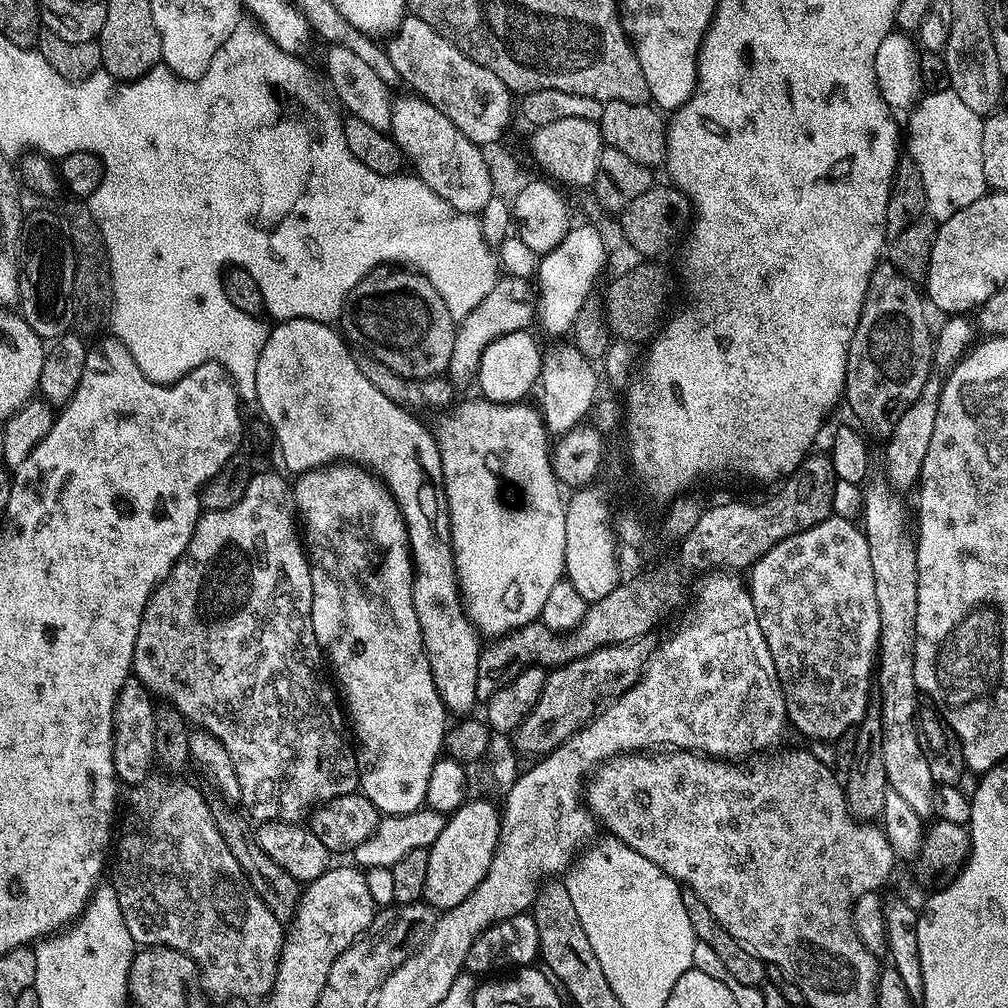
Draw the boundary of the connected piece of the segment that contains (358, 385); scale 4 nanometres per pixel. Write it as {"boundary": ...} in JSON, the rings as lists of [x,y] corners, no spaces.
{"boundary":[[[286,320],[277,323],[269,331],[268,340],[262,347],[261,356],[258,358],[257,366],[257,398],[255,403],[260,406],[259,415],[268,421],[268,427],[272,430],[275,447],[280,447],[280,456],[284,459],[286,467],[292,471],[292,474],[310,472],[314,468],[335,465],[337,462],[347,462],[349,465],[363,469],[371,473],[376,480],[382,482],[389,495],[396,502],[400,509],[400,515],[404,518],[404,525],[408,531],[408,546],[412,554],[412,593],[414,594],[414,610],[418,614],[418,626],[422,630],[422,642],[424,643],[424,652],[428,655],[430,662],[430,674],[434,678],[434,686],[442,698],[445,709],[449,713],[460,712],[456,714],[468,714],[472,707],[478,704],[476,699],[476,686],[478,684],[478,658],[482,647],[481,637],[478,635],[478,629],[472,623],[468,616],[464,597],[460,593],[460,579],[456,576],[456,559],[452,553],[452,527],[448,517],[448,503],[444,493],[444,475],[442,474],[442,462],[440,461],[440,447],[436,445],[435,435],[431,431],[427,432],[419,424],[417,417],[413,413],[400,408],[390,398],[379,392],[375,386],[370,386],[370,378],[362,374],[357,357],[352,357],[349,345],[346,343],[343,335],[331,323],[321,322],[319,320]]]}

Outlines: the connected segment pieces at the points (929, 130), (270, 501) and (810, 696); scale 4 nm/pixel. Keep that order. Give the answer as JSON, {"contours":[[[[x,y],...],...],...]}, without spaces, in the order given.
{"contours":[[[[944,86],[939,90],[928,92],[929,96],[921,95],[916,100],[914,107],[907,113],[908,116],[908,132],[906,128],[906,152],[914,158],[914,162],[918,162],[918,171],[922,173],[922,182],[926,186],[926,202],[929,206],[929,212],[933,218],[939,222],[950,218],[954,214],[958,214],[958,210],[966,210],[966,206],[970,206],[970,202],[978,202],[978,198],[982,198],[989,191],[986,182],[986,174],[982,174],[982,126],[983,119],[974,110],[970,110],[970,106],[966,106],[966,102],[962,102],[962,98],[958,98],[958,94],[954,94],[951,87]]],[[[257,471],[250,478],[250,486],[246,486],[246,494],[237,504],[230,506],[230,510],[214,510],[201,515],[186,550],[180,555],[168,577],[152,593],[138,626],[131,675],[152,698],[165,700],[168,703],[165,705],[183,716],[189,725],[201,724],[208,728],[204,729],[207,735],[224,745],[225,752],[232,758],[238,778],[240,804],[249,817],[253,816],[253,821],[280,820],[283,824],[299,825],[307,821],[318,808],[328,805],[332,799],[355,793],[360,787],[358,756],[350,740],[348,745],[348,740],[344,737],[346,716],[338,703],[337,689],[328,685],[328,680],[320,669],[320,660],[322,664],[322,649],[314,634],[312,621],[312,566],[308,562],[308,554],[298,531],[298,509],[293,485],[289,481],[287,484],[276,472]]],[[[833,514],[827,520],[818,522],[818,526],[810,526],[810,530],[802,530],[774,546],[769,552],[762,554],[750,569],[750,591],[754,610],[758,614],[758,626],[762,626],[762,634],[766,638],[766,646],[770,646],[770,654],[774,658],[774,670],[780,679],[782,694],[786,702],[789,725],[797,728],[812,742],[839,740],[847,728],[856,728],[863,719],[870,693],[874,688],[874,669],[878,663],[880,646],[880,619],[878,618],[878,598],[874,594],[874,569],[870,567],[870,546],[866,542],[863,531],[856,528],[839,514]]]]}

